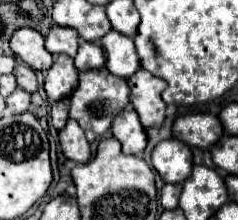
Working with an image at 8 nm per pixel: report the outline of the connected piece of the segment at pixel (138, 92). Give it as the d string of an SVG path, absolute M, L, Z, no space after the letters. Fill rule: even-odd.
M145 69L133 73L127 83L131 87L131 103L139 113L143 127L161 127L165 121L165 101L161 99L161 93L167 83Z

